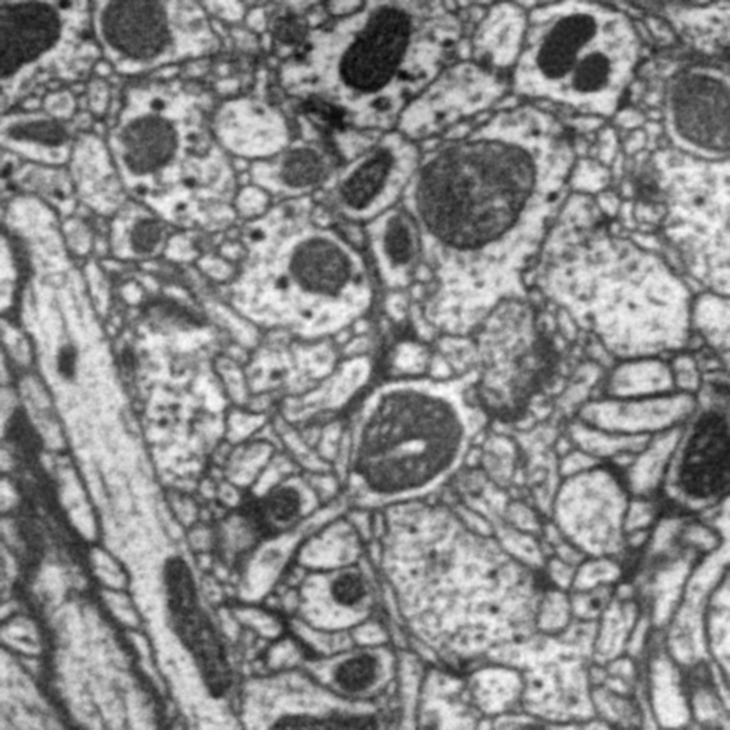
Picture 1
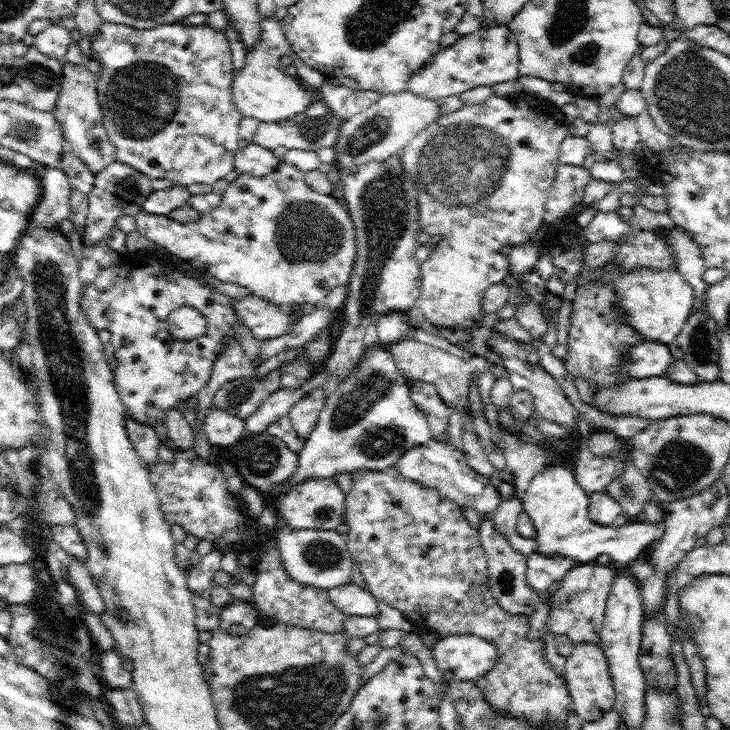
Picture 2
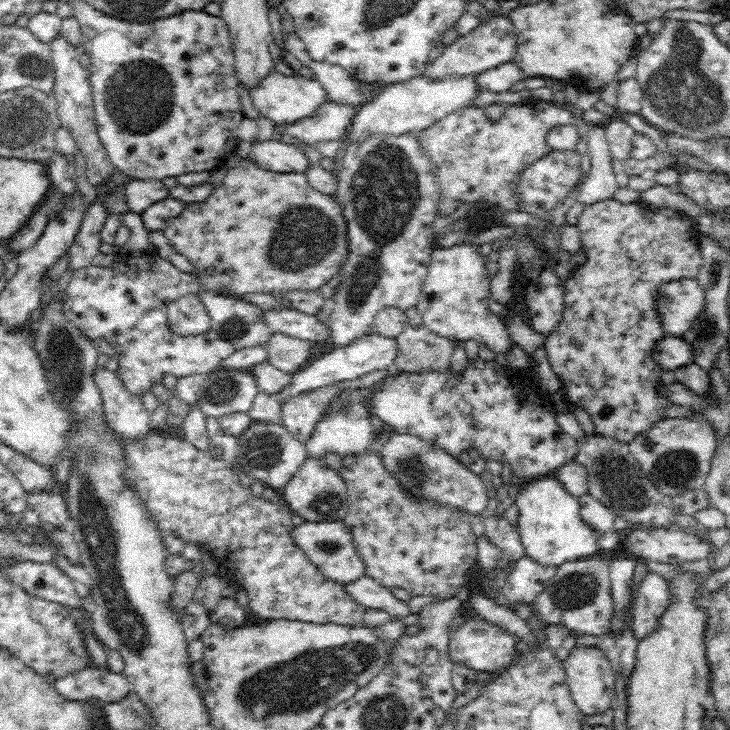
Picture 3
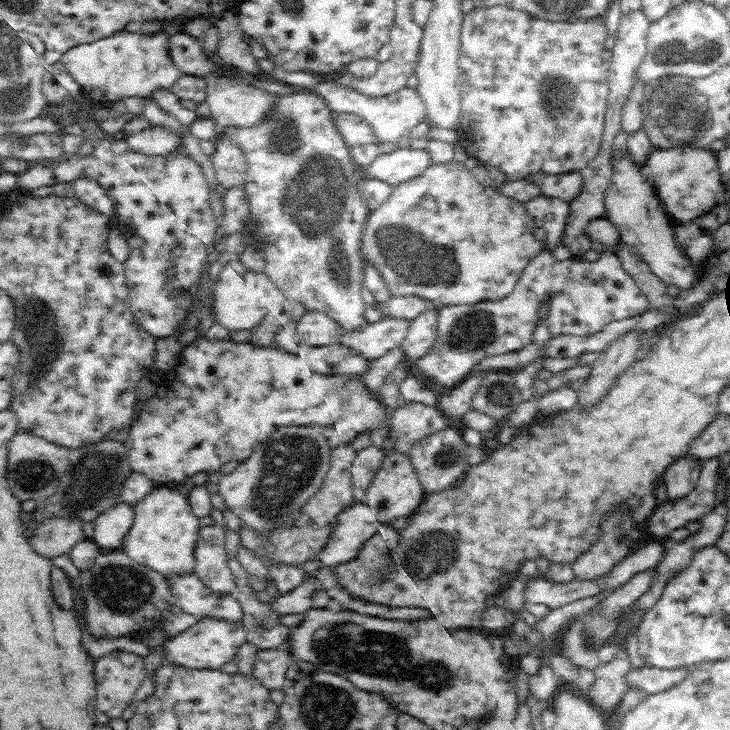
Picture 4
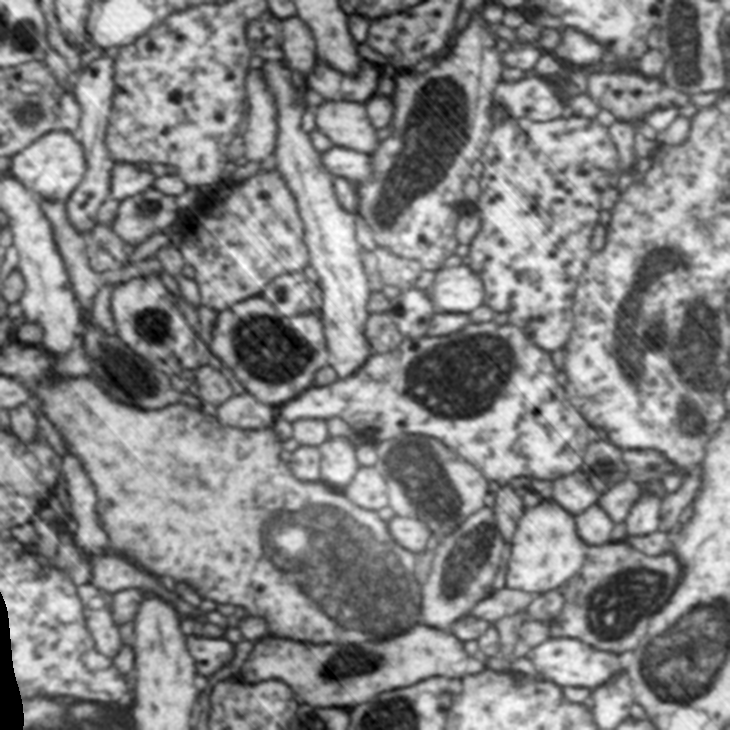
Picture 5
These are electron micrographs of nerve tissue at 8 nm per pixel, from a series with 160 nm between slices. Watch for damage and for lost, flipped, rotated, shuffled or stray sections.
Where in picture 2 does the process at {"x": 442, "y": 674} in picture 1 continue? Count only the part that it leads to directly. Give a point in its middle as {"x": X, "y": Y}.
{"x": 399, "y": 699}

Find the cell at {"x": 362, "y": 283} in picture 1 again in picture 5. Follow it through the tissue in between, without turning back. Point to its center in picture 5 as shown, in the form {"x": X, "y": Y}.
{"x": 239, "y": 238}

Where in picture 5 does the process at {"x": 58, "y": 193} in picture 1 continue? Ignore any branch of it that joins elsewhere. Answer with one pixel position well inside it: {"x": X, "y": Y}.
{"x": 24, "y": 97}

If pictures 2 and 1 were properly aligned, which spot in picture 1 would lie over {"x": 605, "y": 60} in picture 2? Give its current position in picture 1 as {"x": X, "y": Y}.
{"x": 605, "y": 74}

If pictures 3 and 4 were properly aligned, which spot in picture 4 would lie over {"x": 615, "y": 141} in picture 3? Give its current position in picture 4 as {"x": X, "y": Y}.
{"x": 68, "y": 149}

